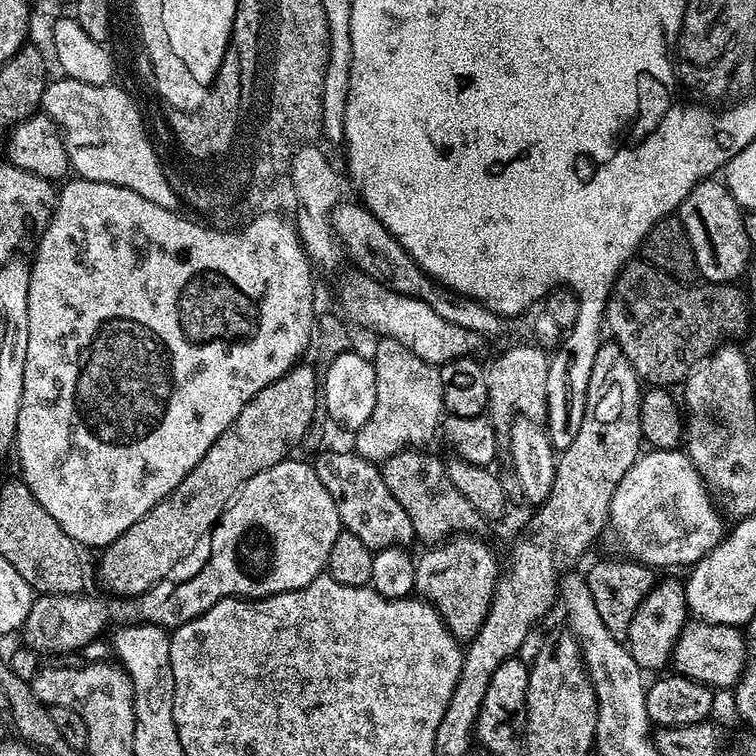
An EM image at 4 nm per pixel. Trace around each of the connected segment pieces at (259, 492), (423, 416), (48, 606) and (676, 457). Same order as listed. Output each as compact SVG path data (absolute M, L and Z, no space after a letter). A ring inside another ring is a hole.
M289 458L270 466L270 470L262 470L254 474L245 482L240 491L242 502L246 504L258 504L258 508L274 508L274 518L264 516L262 522L270 522L270 528L278 530L276 536L282 536L282 556L278 556L274 564L272 578L264 582L248 580L240 574L240 564L224 558L224 554L218 554L214 560L203 561L200 569L189 580L176 584L165 596L159 596L159 591L145 592L126 608L115 612L118 622L134 622L140 619L146 624L157 624L165 630L181 628L186 622L194 622L210 606L214 606L219 600L231 600L243 598L245 600L258 600L258 594L273 596L283 592L293 592L296 588L304 588L314 578L318 578L328 567L330 549L334 546L334 538L342 530L338 518L338 506L334 506L334 498L326 494L326 486L318 482L318 474L311 463L304 460ZM280 528L294 528L294 534L280 532ZM294 550L294 552L292 552ZM294 554L294 568L290 566L290 558ZM226 560L226 562L224 562Z
M387 338L375 342L376 360L373 359L371 365L376 375L376 401L368 421L355 429L354 451L366 460L383 462L405 451L409 445L424 446L435 432L437 435L445 410L439 367L427 364L418 354L406 350L402 342Z
M88 594L75 596L45 596L37 595L32 601L32 609L26 619L22 635L23 643L37 654L43 652L76 652L83 650L91 640L101 639L102 631L108 624L108 608L98 600L91 600Z
M658 449L637 456L634 466L626 470L626 478L618 482L612 495L608 524L616 531L625 557L635 558L654 570L687 569L720 544L726 524L719 515L689 456L680 450Z

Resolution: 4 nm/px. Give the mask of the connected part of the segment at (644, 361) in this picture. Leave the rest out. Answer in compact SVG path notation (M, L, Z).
M636 258L625 264L614 282L604 311L606 328L612 331L611 339L626 354L641 381L652 386L679 385L696 363L719 348L725 338L736 338L732 336L740 336L747 330L748 300L743 290L736 287L740 286L735 283L681 282L647 260Z

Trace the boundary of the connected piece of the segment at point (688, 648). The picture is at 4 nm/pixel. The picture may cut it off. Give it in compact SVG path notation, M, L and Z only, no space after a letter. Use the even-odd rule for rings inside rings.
M688 622L676 640L670 664L679 675L707 684L713 690L732 690L743 677L744 666L750 655L748 647L750 644L745 633L735 624Z

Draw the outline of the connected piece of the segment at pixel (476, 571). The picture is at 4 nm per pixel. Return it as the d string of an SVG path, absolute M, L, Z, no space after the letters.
M457 534L448 537L447 540L433 544L416 560L416 586L415 595L419 599L428 601L440 617L444 619L444 624L451 631L453 636L461 642L472 640L486 620L486 614L492 605L492 595L496 589L498 579L498 564L496 568L496 556L492 553L492 548L484 540L479 540L476 534Z

